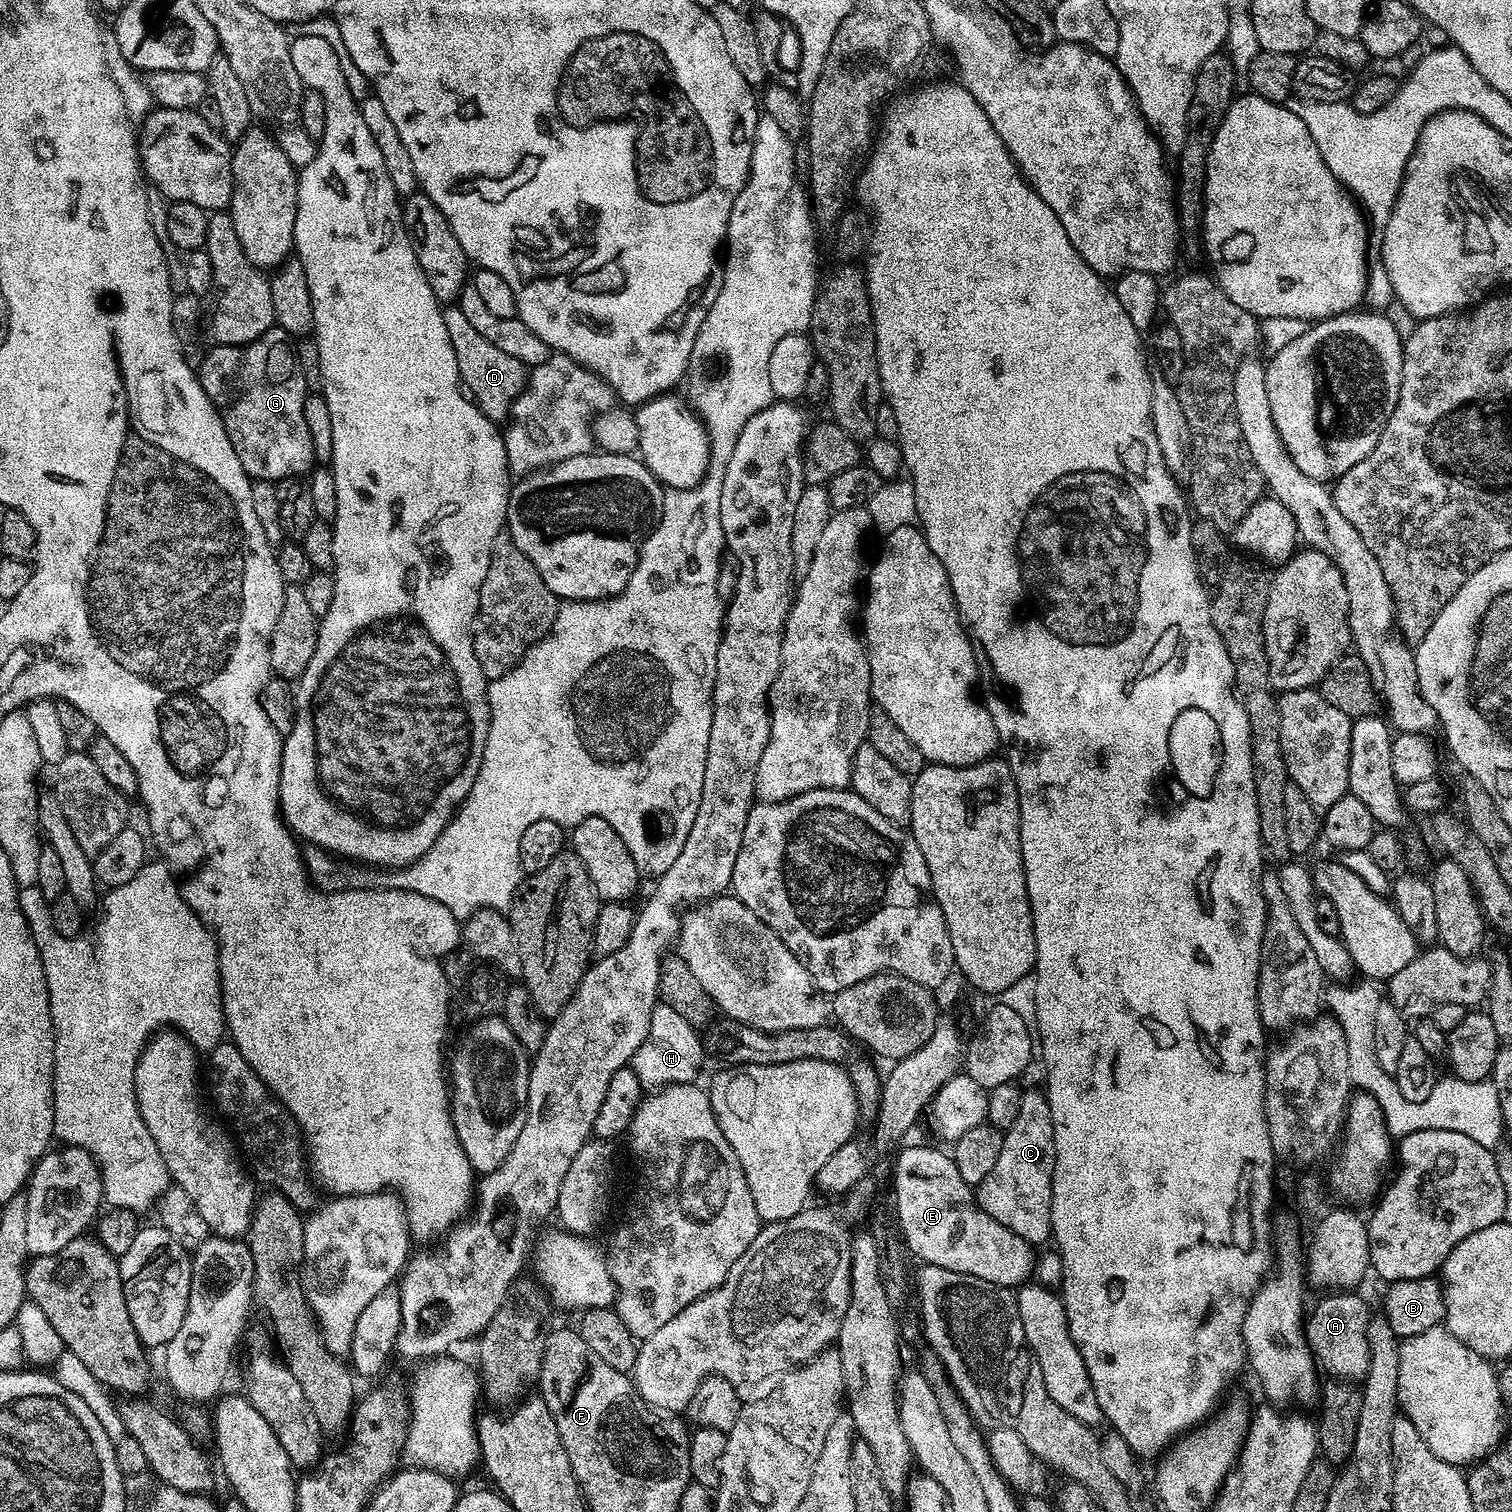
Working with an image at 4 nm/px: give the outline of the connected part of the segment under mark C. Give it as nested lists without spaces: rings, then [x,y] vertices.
[[[1021,1091],[1018,1115],[1003,1133],[998,1162],[975,1189],[977,1204],[990,1218],[1005,1221],[1010,1230],[1039,1246],[1052,1236],[1052,1175],[1054,1174],[1054,1122],[1043,1091]]]

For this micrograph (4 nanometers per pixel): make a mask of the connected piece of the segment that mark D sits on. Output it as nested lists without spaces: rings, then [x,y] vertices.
[[[459,306],[445,307],[444,321],[446,334],[450,334],[450,346],[454,346],[454,354],[458,358],[460,379],[467,395],[491,420],[507,421],[512,411],[512,403],[526,383],[526,366],[518,362],[518,358],[510,358],[510,354],[498,350],[498,346],[486,342],[486,338],[482,338],[482,334],[478,334],[478,330],[470,326],[470,321],[462,315]]]

